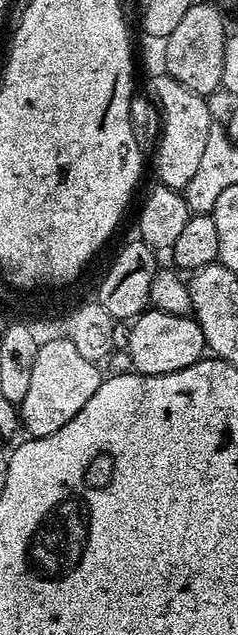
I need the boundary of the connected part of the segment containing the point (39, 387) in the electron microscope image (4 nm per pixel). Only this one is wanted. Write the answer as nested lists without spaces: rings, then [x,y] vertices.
[[[69,336],[39,346],[31,368],[31,385],[19,403],[19,422],[24,433],[30,438],[42,438],[59,432],[59,428],[95,396],[95,388],[99,388],[103,380],[103,374],[97,370],[98,363],[85,360]]]

